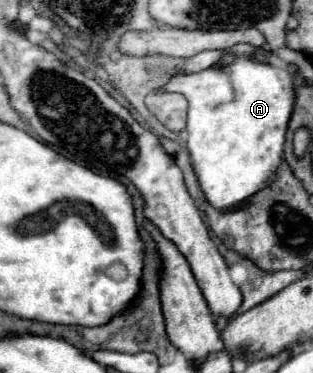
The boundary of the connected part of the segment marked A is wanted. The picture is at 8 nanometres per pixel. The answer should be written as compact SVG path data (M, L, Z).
M241 56L223 68L207 68L197 74L177 74L165 86L159 88L159 92L179 92L189 102L187 142L189 142L191 166L197 176L201 192L205 194L207 202L213 208L221 212L243 208L243 204L247 204L247 200L255 192L275 182L275 172L283 162L283 142L287 122L293 110L295 86L297 86L297 70L293 66L279 68Z

